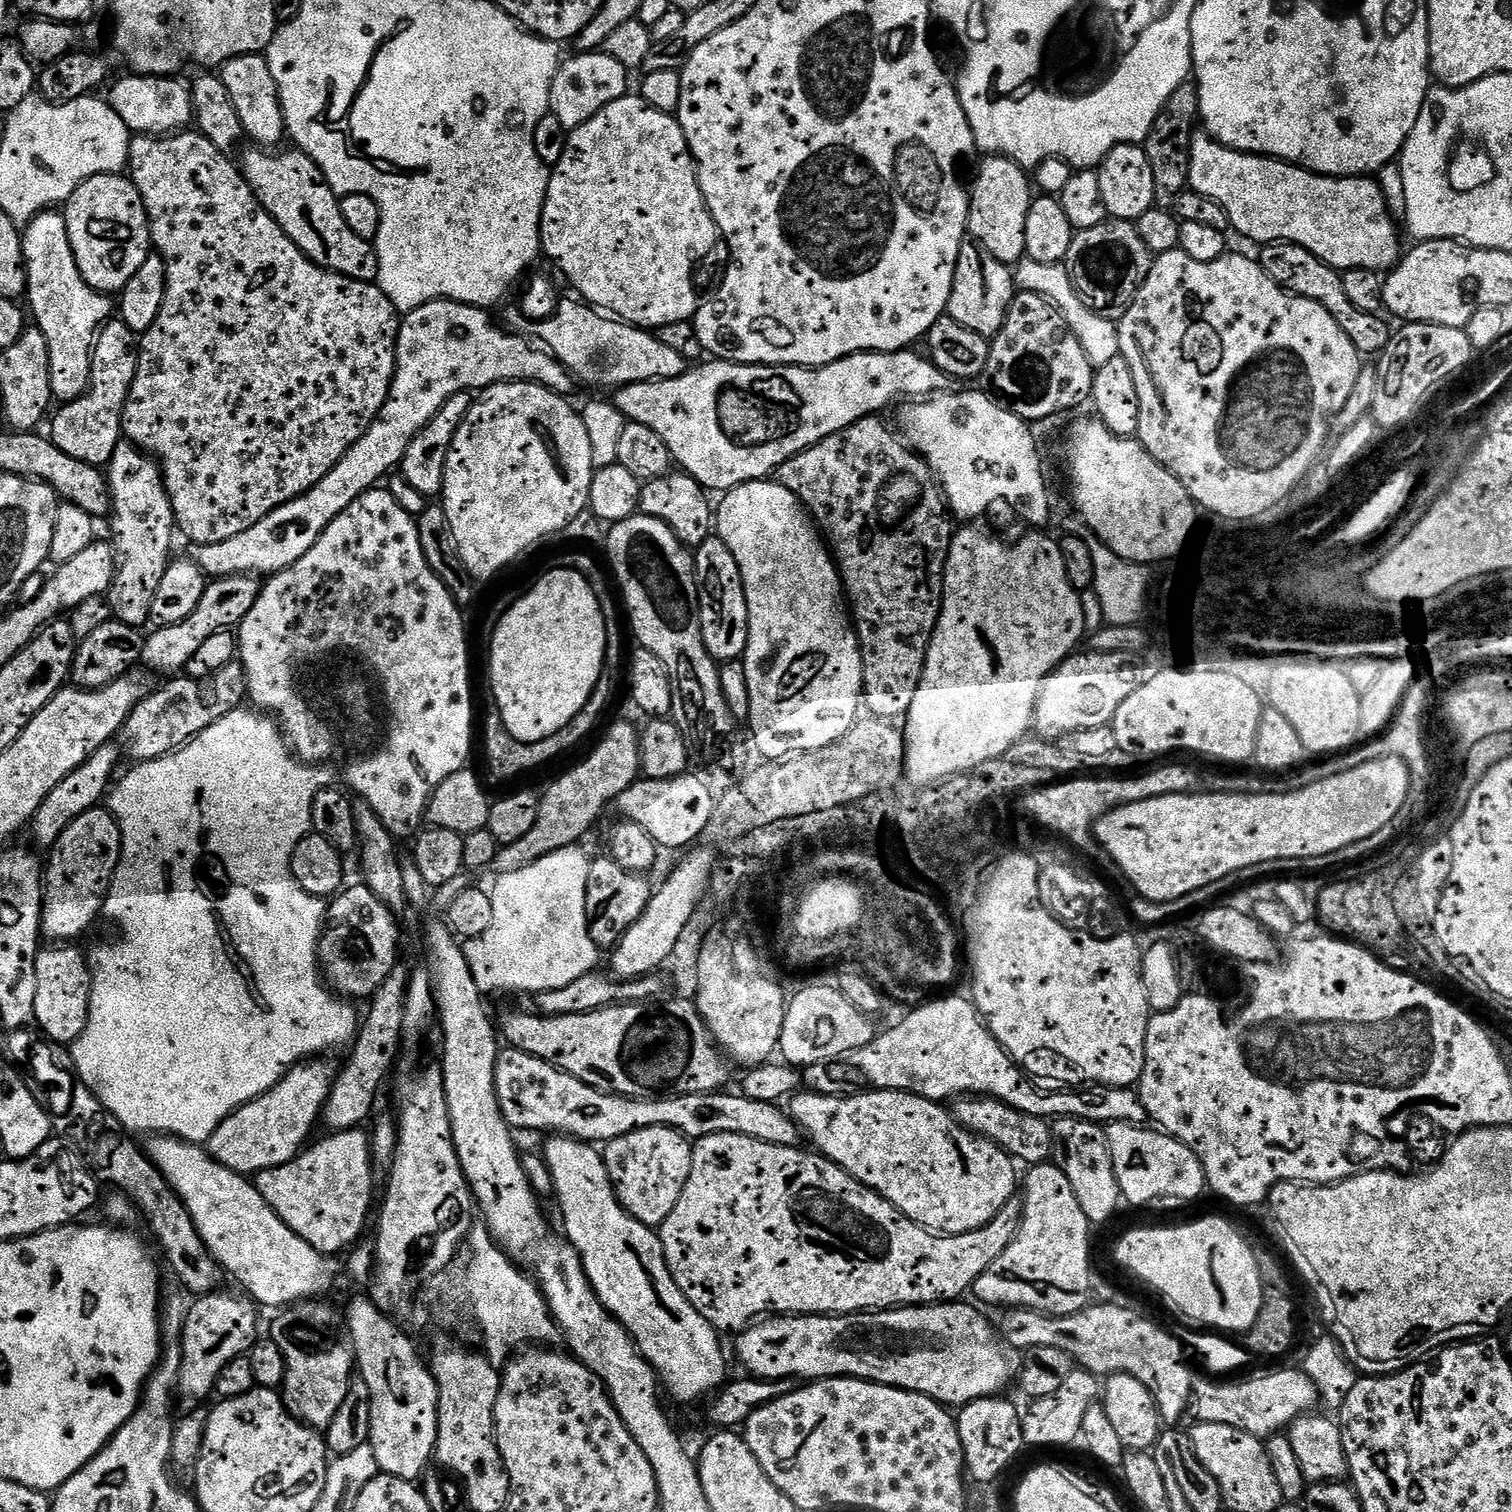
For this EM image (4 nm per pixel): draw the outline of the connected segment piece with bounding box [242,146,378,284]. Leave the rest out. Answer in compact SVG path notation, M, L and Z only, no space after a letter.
M252 146L249 149L244 156L244 164L242 163L244 179L260 199L261 206L272 215L274 222L278 222L278 226L282 226L290 242L294 242L294 246L298 246L298 250L302 250L302 254L306 254L306 258L313 260L320 268L337 272L351 280L373 283L378 274L378 258L373 241L358 238L358 234L354 234L354 230L346 226L346 218L342 218L340 201L330 185L324 183L324 175L320 167L306 153L299 150L277 151L273 154L259 146Z

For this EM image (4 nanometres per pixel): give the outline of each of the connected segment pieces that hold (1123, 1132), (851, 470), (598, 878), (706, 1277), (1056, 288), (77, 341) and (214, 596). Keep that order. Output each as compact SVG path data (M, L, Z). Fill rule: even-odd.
M1113 1122L1104 1128L1125 1205L1152 1204L1155 1200L1196 1200L1206 1192L1202 1162L1182 1142L1152 1126Z
M879 415L867 416L846 426L846 430L838 430L838 434L830 434L830 438L810 446L805 452L800 452L794 458L787 460L781 468L776 469L774 480L775 483L786 486L786 490L790 490L799 498L800 503L804 505L813 521L818 525L819 531L835 559L836 566L840 569L840 579L844 586L847 603L850 605L850 616L854 621L856 637L860 639L860 653L864 663L862 700L867 711L869 708L872 711L869 713L881 722L896 722L907 717L910 706L914 702L914 696L918 694L926 654L932 641L932 631L936 629L936 623L940 617L940 606L944 598L944 567L948 561L954 527L952 528L951 522L948 521L948 508L944 505L945 493L936 477L932 475L931 468L917 452L912 451L908 441L893 425L892 429L886 421L880 419L884 418Z
M596 857L590 862L590 878L587 879L587 918L588 929L590 930L591 940L596 944L597 949L613 949L620 943L621 938L630 926L641 917L645 912L646 906L651 900L652 886L645 881L646 878L637 873L628 872L620 868L612 857Z
M710 1134L706 1138L697 1140L692 1144L690 1178L686 1178L686 1186L678 1198L678 1206L674 1206L674 1210L670 1210L670 1218L666 1218L666 1222L660 1224L658 1235L662 1242L662 1250L664 1251L664 1257L666 1258L666 1266L674 1278L678 1290L682 1290L682 1294L686 1294L690 1306L694 1306L694 1310L698 1310L698 1314L702 1314L702 1318L706 1318L706 1322L710 1322L713 1328L719 1330L721 1333L732 1332L731 1334L739 1334L753 1322L759 1321L765 1314L791 1314L794 1316L849 1316L852 1312L870 1312L886 1308L899 1308L901 1306L923 1306L925 1304L935 1304L937 1302L956 1302L963 1297L960 1295L962 1295L967 1288L969 1291L969 1289L975 1285L976 1279L979 1278L980 1275L991 1266L991 1264L998 1262L998 1258L1002 1258L1002 1250L1006 1250L1006 1246L1010 1246L1010 1242L1014 1242L1016 1231L1020 1225L1020 1215L1024 1212L1023 1199L1013 1198L1010 1202L1006 1202L1006 1206L1002 1206L1002 1210L998 1210L998 1214L994 1214L994 1218L990 1222L986 1222L986 1226L982 1226L978 1230L967 1232L966 1234L958 1234L957 1236L941 1236L935 1232L929 1232L928 1229L922 1227L920 1224L915 1224L910 1218L906 1218L889 1200L879 1196L873 1188L868 1188L862 1182L858 1182L849 1174L849 1172L839 1168L833 1160L828 1160L826 1157L819 1155L812 1150L803 1152L802 1149L803 1147L800 1146L794 1148L774 1146L770 1142L762 1142L761 1140L755 1140L754 1138L746 1138L742 1134Z
M1023 259L1014 268L1014 284L1017 289L1033 292L1045 296L1057 310L1066 318L1070 330L1082 342L1082 350L1086 350L1086 358L1090 358L1093 369L1110 362L1110 358L1120 355L1120 339L1118 338L1118 324L1115 319L1099 316L1082 302L1082 298L1074 290L1070 282L1070 274L1064 269L1063 263L1047 264Z
M63 211L40 212L23 229L22 239L24 266L28 270L27 307L50 350L52 395L60 402L72 401L89 390L93 345L97 333L113 315L114 304L105 293L95 292L82 278L70 246Z
M255 575L222 576L205 583L202 602L194 606L194 614L190 614L190 618L177 624L157 627L157 632L145 639L143 667L153 668L156 672L172 672L168 674L187 669L190 657L200 649L202 642L206 642L206 638L219 632L239 629L246 614L250 614L250 609L254 607L254 602L258 602L261 587L261 581Z

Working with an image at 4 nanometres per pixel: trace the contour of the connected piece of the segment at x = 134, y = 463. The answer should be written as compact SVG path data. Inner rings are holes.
M121 442L113 452L112 460L106 465L108 494L112 498L110 521L112 520L112 537L110 543L116 554L116 573L106 593L106 599L113 617L126 626L138 629L145 627L144 623L152 620L154 594L158 594L158 585L162 583L162 574L166 574L172 552L172 539L178 536L176 515L168 492L164 488L164 474L159 464L147 452L141 452L133 444Z

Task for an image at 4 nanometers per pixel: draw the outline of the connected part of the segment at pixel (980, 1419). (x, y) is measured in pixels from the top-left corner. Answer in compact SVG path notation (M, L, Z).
M989 1398L975 1400L963 1405L958 1412L960 1437L964 1447L966 1472L980 1484L988 1484L996 1480L1008 1468L1008 1463L1025 1447L1021 1409L1016 1409L1005 1398Z

